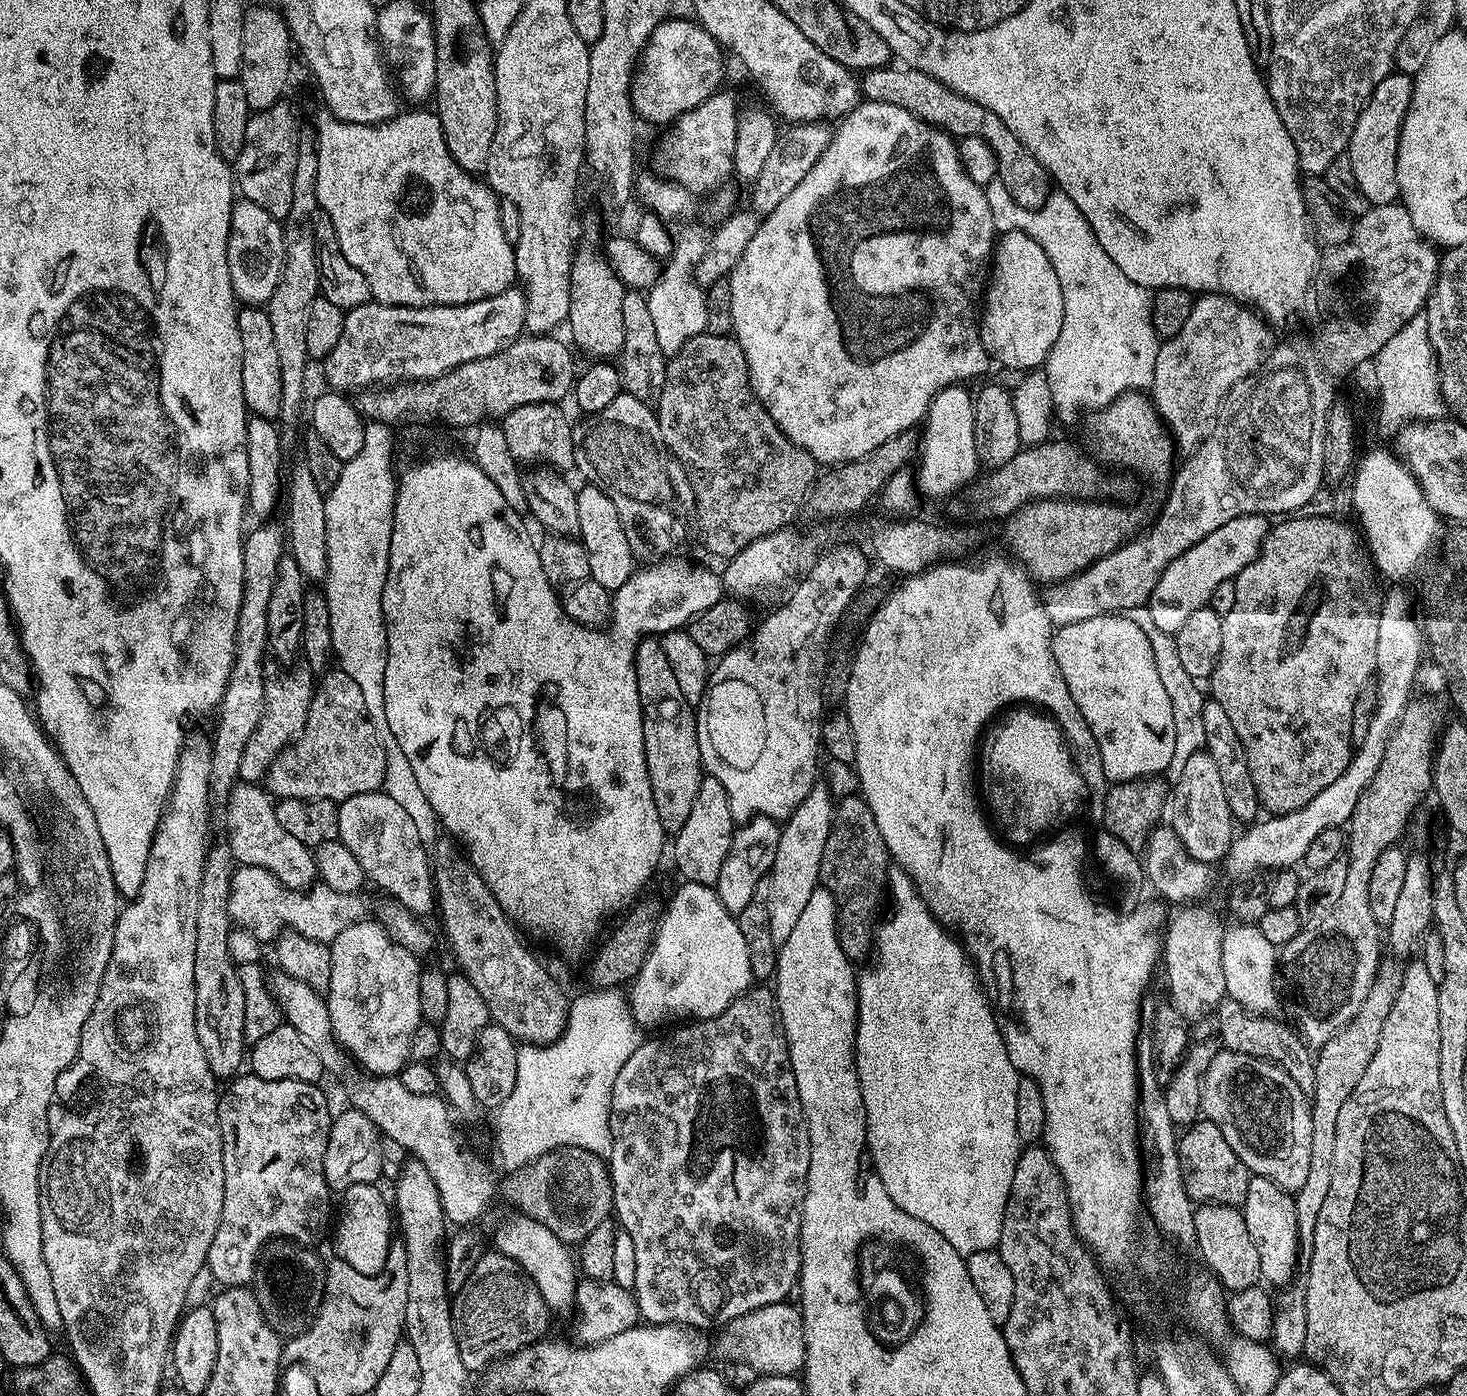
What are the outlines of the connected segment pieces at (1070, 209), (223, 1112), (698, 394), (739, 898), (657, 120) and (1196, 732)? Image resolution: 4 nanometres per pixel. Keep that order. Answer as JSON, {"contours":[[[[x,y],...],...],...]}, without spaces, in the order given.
{"contours":[[[[999,178],[987,185],[984,193],[996,229],[1030,234],[1046,250],[1046,258],[1058,274],[1058,286],[1062,286],[1062,330],[1058,330],[1058,342],[1042,365],[1049,379],[1055,419],[1072,424],[1083,408],[1095,414],[1129,390],[1151,389],[1154,362],[1162,343],[1152,321],[1152,292],[1130,282],[1114,266],[1114,258],[1098,246],[1094,230],[1070,198],[1052,194],[1040,208],[1023,208],[1012,201]]],[[[240,1074],[231,1081],[228,1089],[223,1089],[220,1096],[220,1133],[222,1134],[222,1166],[226,1174],[226,1186],[222,1194],[222,1218],[218,1222],[218,1230],[214,1234],[214,1242],[210,1242],[208,1251],[208,1263],[213,1281],[224,1288],[239,1288],[253,1283],[258,1271],[258,1261],[262,1256],[262,1249],[269,1242],[277,1238],[287,1238],[293,1242],[299,1242],[307,1246],[316,1235],[324,1228],[328,1220],[328,1195],[330,1189],[324,1177],[324,1155],[326,1154],[326,1142],[330,1134],[330,1126],[334,1119],[333,1109],[328,1109],[328,1100],[320,1086],[301,1080],[267,1080],[251,1074]]],[[[701,334],[690,338],[690,342],[686,342],[686,346],[682,346],[682,350],[678,350],[678,354],[667,361],[667,366],[665,386],[662,387],[659,400],[654,404],[654,411],[668,451],[676,457],[676,461],[686,470],[688,481],[694,490],[694,498],[696,499],[694,509],[695,531],[696,528],[700,531],[700,540],[704,543],[706,551],[713,552],[716,556],[724,556],[723,558],[737,556],[742,550],[746,550],[746,546],[750,546],[750,542],[754,542],[771,532],[777,532],[779,528],[787,528],[795,521],[792,519],[799,514],[800,503],[803,500],[805,503],[806,497],[811,493],[813,484],[818,479],[817,462],[810,453],[802,450],[802,446],[790,442],[790,438],[786,438],[786,434],[782,434],[782,430],[774,422],[774,418],[770,418],[770,414],[762,406],[762,402],[756,397],[752,389],[750,374],[746,366],[746,354],[742,354],[742,346],[731,335],[709,336]]],[[[753,816],[751,820],[745,820],[732,833],[730,842],[730,854],[726,854],[726,862],[722,862],[722,874],[718,874],[718,882],[714,885],[722,906],[733,914],[739,914],[750,906],[750,902],[757,899],[759,890],[765,883],[768,871],[772,868],[774,854],[778,850],[778,838],[780,837],[781,825],[771,820],[769,816]]],[[[664,19],[650,34],[632,78],[632,105],[643,123],[671,125],[723,85],[725,49],[695,19],[672,19]]],[[[1147,605],[1142,607],[1132,607],[1125,613],[1148,639],[1150,639],[1151,650],[1154,651],[1155,666],[1158,671],[1158,678],[1161,679],[1162,686],[1165,687],[1166,694],[1169,695],[1171,710],[1174,717],[1174,751],[1170,758],[1170,765],[1164,773],[1164,780],[1167,785],[1174,786],[1178,779],[1182,778],[1183,767],[1186,766],[1187,759],[1191,754],[1201,751],[1204,748],[1206,730],[1203,728],[1202,706],[1206,696],[1202,694],[1201,685],[1190,677],[1183,663],[1179,660],[1178,648],[1175,637],[1171,633],[1166,633],[1158,629],[1154,618],[1151,617],[1150,608]]]]}

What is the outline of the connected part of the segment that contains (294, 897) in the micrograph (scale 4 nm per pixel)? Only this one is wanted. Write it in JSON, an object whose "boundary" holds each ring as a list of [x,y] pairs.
{"boundary":[[[246,865],[237,867],[232,873],[232,879],[228,881],[228,914],[232,917],[233,925],[251,928],[252,933],[261,942],[275,941],[284,929],[302,934],[306,938],[316,940],[319,944],[331,945],[332,940],[338,938],[342,930],[346,930],[346,926],[357,924],[358,921],[365,919],[366,912],[364,912],[362,897],[363,895],[355,892],[342,894],[338,890],[330,890],[330,886],[322,882],[312,884],[307,890],[286,888],[270,869]]]}

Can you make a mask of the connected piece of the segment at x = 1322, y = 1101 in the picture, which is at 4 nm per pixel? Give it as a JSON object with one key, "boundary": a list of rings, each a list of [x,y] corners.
{"boundary":[[[1392,958],[1385,959],[1376,971],[1374,982],[1366,994],[1366,1002],[1358,1006],[1358,1014],[1350,1018],[1348,1025],[1330,1042],[1319,1045],[1315,1053],[1316,1073],[1314,1074],[1314,1090],[1310,1094],[1310,1170],[1306,1174],[1306,1182],[1294,1193],[1294,1214],[1298,1220],[1298,1238],[1301,1253],[1312,1251],[1314,1242],[1314,1226],[1318,1222],[1318,1213],[1326,1202],[1326,1194],[1330,1194],[1330,1181],[1334,1179],[1334,1149],[1338,1138],[1338,1113],[1346,1103],[1346,1098],[1354,1094],[1354,1086],[1366,1074],[1366,1066],[1370,1066],[1370,1058],[1374,1058],[1374,1050],[1378,1050],[1378,1038],[1382,1038],[1382,1026],[1386,1026],[1386,1018],[1394,1007],[1394,998],[1398,998],[1398,990],[1402,986],[1404,968],[1396,965]]]}

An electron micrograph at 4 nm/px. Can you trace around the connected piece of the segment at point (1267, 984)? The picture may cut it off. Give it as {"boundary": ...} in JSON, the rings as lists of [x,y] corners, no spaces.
{"boundary":[[[1229,923],[1222,938],[1222,974],[1226,978],[1226,996],[1229,1000],[1236,1000],[1251,1012],[1261,1014],[1279,1013],[1280,996],[1276,993],[1278,984],[1278,950],[1265,938],[1262,930],[1255,924]]]}

